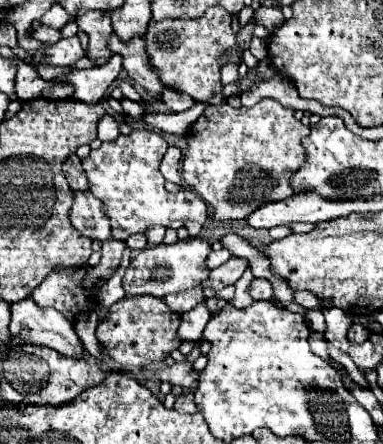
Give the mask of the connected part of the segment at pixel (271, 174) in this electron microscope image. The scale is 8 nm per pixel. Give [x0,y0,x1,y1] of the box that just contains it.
[183,99,309,223]

